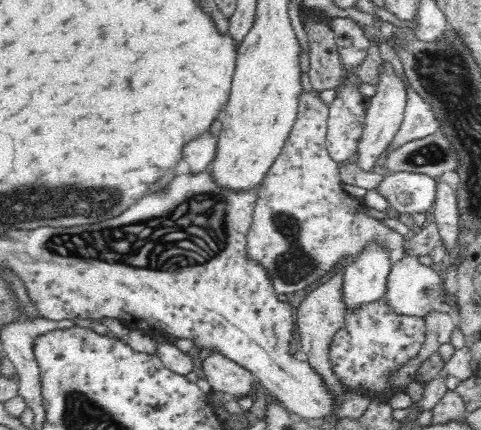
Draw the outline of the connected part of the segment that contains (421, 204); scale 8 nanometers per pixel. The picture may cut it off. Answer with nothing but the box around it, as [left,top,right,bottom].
[374,173,435,214]

